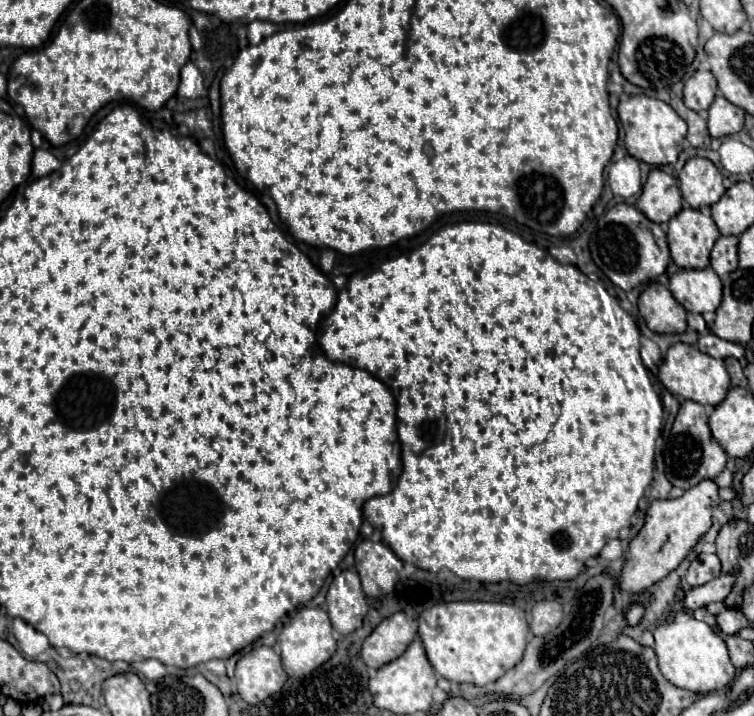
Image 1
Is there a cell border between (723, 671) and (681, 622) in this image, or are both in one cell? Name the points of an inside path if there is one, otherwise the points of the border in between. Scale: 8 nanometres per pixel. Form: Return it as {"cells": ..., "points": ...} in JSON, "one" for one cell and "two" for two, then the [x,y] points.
{"cells":"one","points":[[697,649]]}

